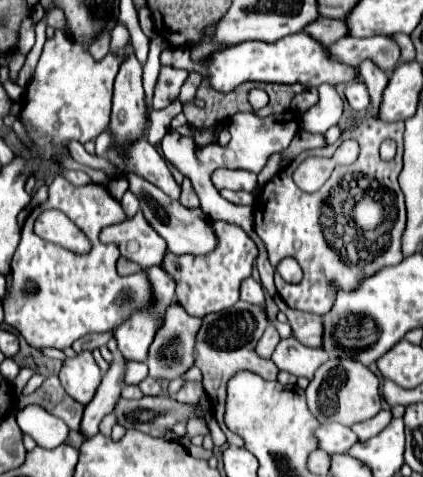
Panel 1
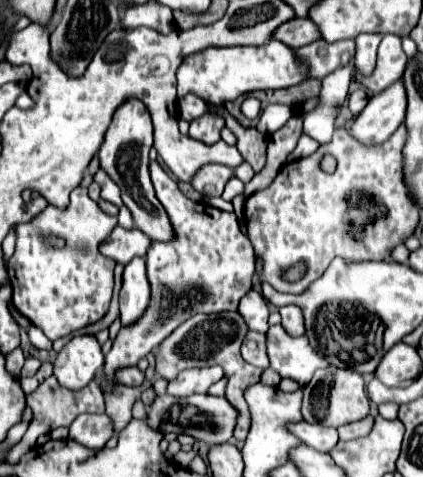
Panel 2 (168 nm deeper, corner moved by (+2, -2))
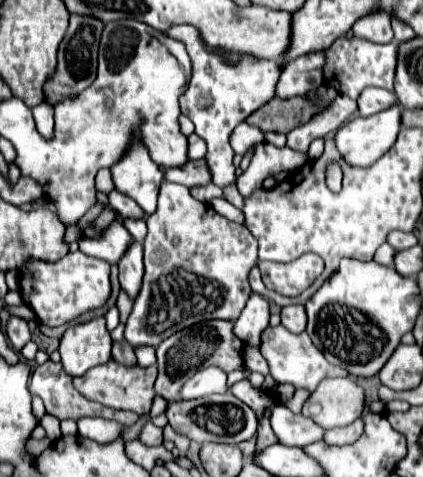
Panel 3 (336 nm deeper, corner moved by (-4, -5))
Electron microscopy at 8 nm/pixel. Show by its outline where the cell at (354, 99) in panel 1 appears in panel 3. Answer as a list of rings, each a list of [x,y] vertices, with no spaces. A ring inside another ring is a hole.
[[[367,87],[359,95],[357,103],[359,103],[361,117],[371,117],[371,115],[375,115],[379,111],[385,111],[385,109],[397,105],[397,97],[395,97],[393,91],[379,89],[379,87]]]

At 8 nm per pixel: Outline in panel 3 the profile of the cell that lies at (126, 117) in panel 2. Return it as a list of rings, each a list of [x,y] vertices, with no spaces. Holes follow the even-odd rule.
[[[135,141],[123,159],[111,167],[111,175],[117,191],[135,199],[147,215],[155,213],[163,171],[151,161],[141,141]]]

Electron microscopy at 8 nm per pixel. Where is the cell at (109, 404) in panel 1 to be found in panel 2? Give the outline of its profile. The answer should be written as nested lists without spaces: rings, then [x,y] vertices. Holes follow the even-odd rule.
[[[151,162],[149,170],[157,198],[165,206],[177,238],[171,242],[153,242],[149,248],[145,260],[151,282],[151,304],[139,322],[119,330],[111,352],[105,356],[101,374],[111,386],[119,384],[115,374],[121,366],[135,366],[193,314],[237,310],[241,296],[251,290],[255,274],[253,246],[241,232],[233,212],[221,212],[213,206],[209,212],[207,204],[191,202],[183,196],[177,182],[157,162]]]

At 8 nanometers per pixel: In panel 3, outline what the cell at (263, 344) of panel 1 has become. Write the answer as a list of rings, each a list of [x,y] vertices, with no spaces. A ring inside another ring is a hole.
[[[247,347],[243,357],[245,357],[245,363],[247,363],[247,369],[249,369],[249,371],[257,371],[257,373],[261,373],[261,375],[267,375],[267,373],[269,373],[267,361],[265,361],[265,357],[261,355],[259,347]]]

